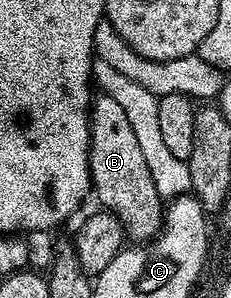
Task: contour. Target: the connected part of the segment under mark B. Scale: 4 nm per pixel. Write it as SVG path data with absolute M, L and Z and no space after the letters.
M99 93L90 107L90 184L103 211L117 216L131 243L145 244L162 231L164 200L153 184L139 141L124 108L110 95Z

